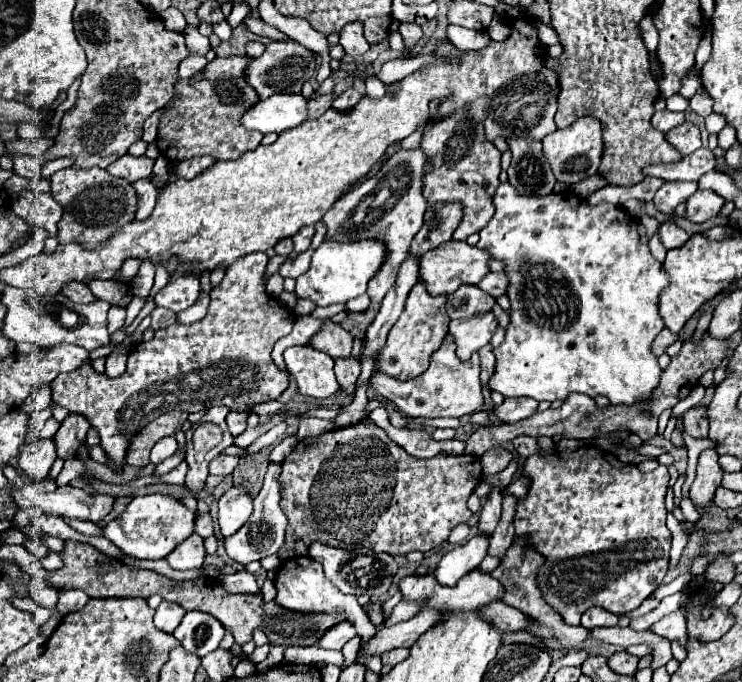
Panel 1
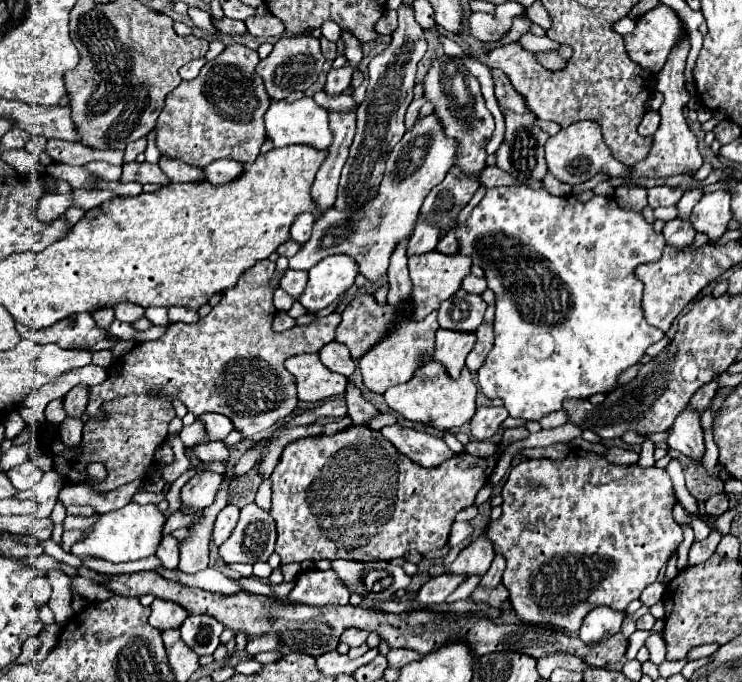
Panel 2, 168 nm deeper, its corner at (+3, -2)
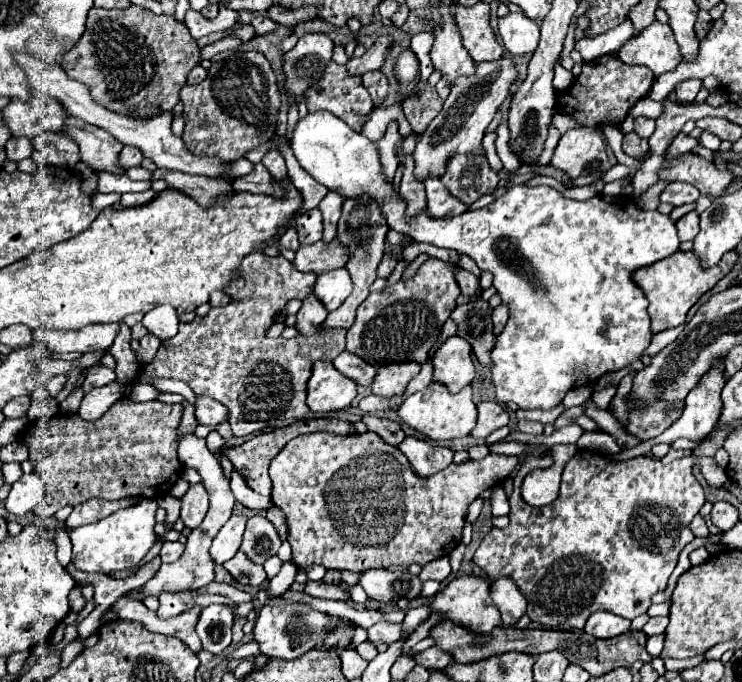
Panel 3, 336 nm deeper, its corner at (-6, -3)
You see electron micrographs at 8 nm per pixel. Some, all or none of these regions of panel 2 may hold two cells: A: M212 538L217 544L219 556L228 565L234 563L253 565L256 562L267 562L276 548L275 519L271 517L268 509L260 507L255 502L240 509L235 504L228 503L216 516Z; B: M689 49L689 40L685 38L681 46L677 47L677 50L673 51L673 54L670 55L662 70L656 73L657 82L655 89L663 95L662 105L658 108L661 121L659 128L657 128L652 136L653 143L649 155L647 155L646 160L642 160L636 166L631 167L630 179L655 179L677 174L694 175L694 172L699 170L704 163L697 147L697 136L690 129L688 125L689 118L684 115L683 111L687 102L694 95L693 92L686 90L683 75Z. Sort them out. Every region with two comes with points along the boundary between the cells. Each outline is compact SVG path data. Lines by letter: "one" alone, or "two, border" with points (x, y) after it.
A: two, border (240, 509), (238, 520), (232, 531), (218, 547)
B: one

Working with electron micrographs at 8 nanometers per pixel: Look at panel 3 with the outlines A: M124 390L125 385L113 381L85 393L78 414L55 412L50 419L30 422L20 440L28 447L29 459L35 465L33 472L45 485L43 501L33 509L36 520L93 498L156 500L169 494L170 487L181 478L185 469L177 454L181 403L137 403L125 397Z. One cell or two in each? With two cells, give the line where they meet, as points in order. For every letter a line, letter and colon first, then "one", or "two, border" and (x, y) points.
A: two, border (123, 396), (118, 398), (97, 418), (85, 419), (78, 414)

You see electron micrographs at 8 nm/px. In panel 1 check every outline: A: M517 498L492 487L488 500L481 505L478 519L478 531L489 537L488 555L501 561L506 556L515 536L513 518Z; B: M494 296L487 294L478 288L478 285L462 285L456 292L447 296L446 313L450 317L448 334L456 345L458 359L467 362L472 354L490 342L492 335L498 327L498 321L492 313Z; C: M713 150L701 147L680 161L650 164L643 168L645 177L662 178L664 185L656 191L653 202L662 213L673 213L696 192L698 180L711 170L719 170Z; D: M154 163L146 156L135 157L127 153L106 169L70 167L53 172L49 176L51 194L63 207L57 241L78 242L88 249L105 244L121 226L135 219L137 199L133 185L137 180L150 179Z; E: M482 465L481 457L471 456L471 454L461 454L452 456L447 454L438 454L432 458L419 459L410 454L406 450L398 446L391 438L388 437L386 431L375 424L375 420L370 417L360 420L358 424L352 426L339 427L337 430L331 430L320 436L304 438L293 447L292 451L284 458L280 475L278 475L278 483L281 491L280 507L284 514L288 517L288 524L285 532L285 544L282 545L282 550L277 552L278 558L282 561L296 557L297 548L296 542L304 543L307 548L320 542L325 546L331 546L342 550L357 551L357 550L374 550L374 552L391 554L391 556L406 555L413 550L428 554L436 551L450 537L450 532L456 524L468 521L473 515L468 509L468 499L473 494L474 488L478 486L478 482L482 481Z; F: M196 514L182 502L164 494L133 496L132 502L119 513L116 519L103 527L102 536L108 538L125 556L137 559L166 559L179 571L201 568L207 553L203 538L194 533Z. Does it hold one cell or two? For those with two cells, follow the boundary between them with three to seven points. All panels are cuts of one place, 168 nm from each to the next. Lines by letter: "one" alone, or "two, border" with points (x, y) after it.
A: two, border (501, 490), (501, 513), (495, 529), (488, 536)
B: two, border (491, 311), (484, 311), (451, 320)
C: two, border (665, 181), (693, 180), (697, 182)
D: two, border (104, 169), (114, 176), (122, 177), (133, 184)
E: one
F: two, border (193, 533), (182, 540), (164, 558)

